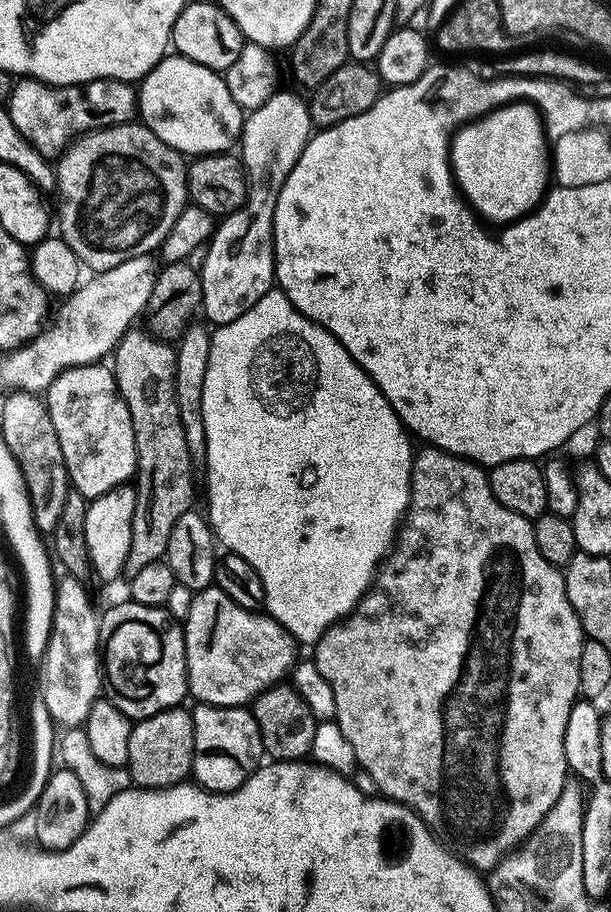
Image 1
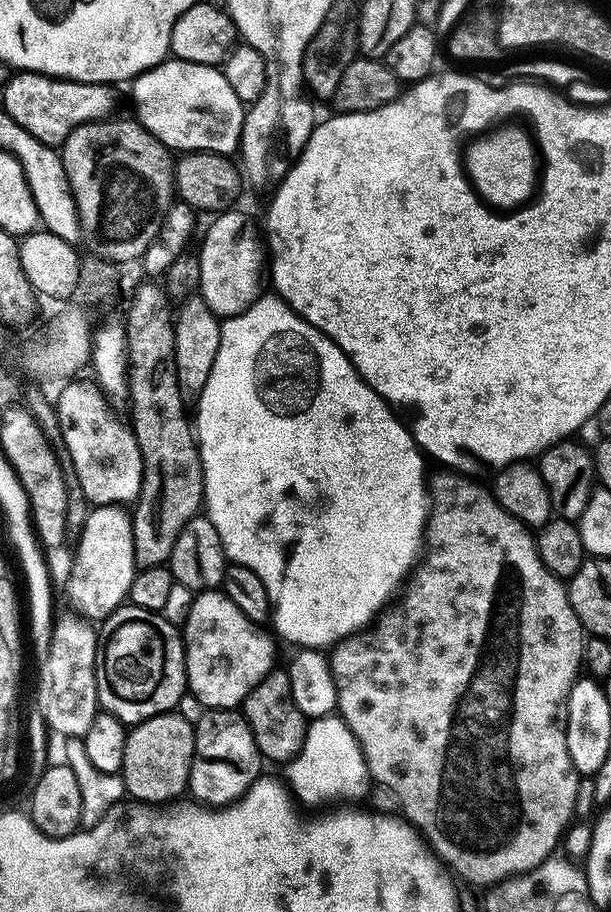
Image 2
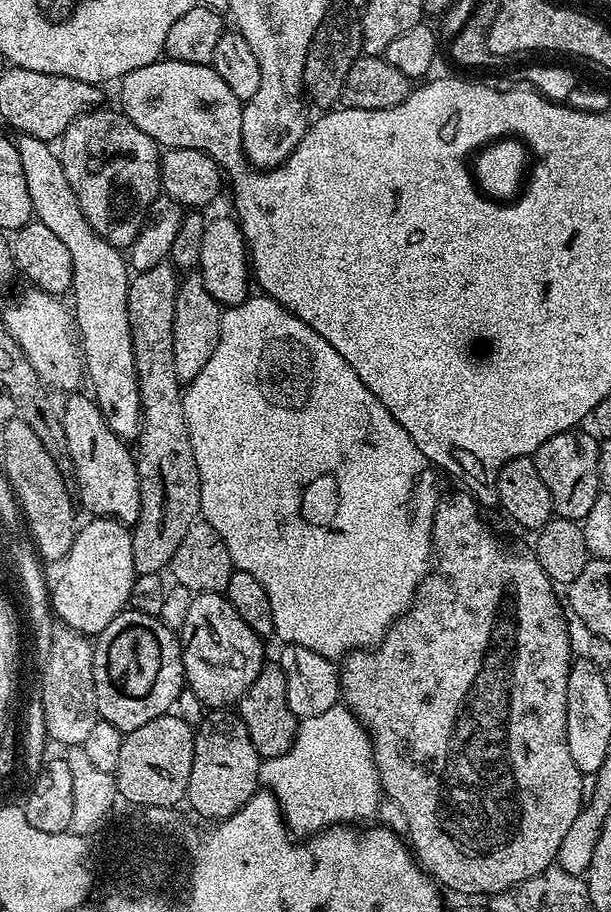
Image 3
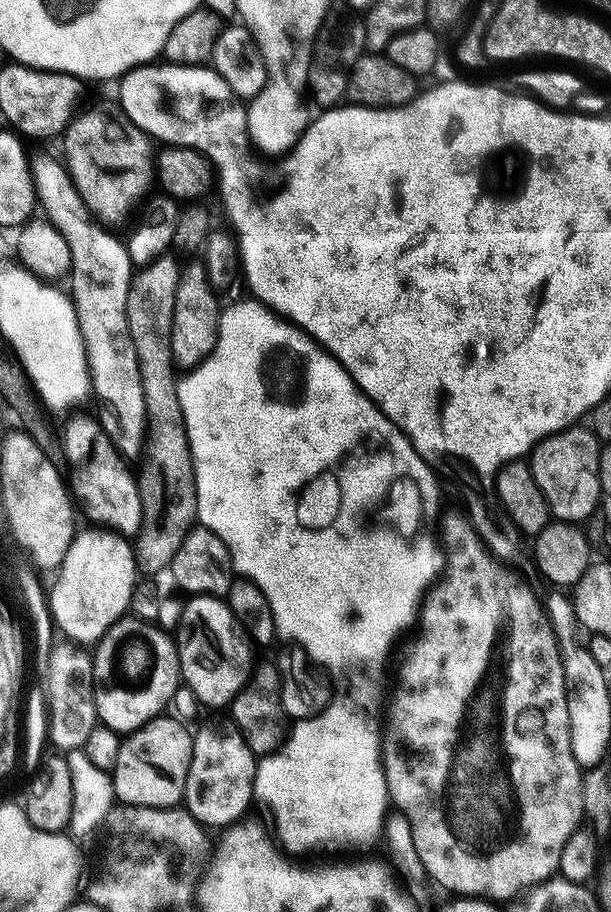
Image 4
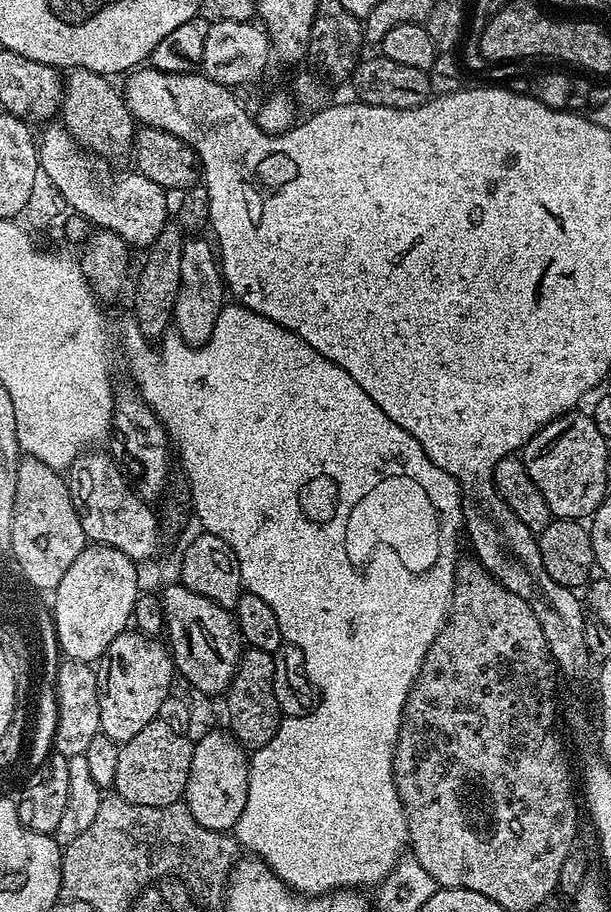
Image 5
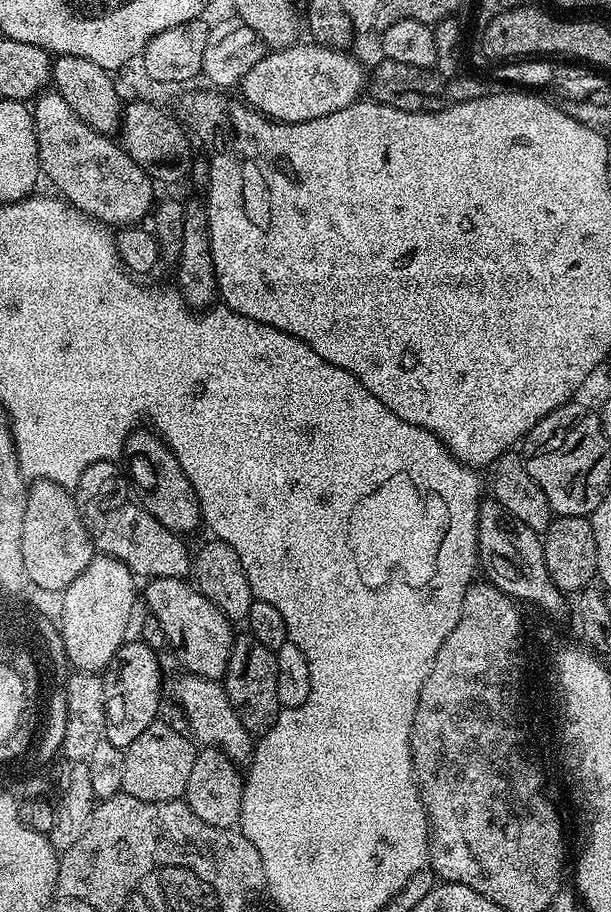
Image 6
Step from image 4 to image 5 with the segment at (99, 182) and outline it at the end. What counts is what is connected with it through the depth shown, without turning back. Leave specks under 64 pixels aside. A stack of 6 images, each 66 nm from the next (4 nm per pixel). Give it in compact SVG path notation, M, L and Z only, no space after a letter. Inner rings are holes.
M86 68L71 69L64 80L62 97L64 127L83 148L91 150L101 158L120 156L127 148L129 151L133 147L138 127L121 89L115 88L108 80L111 79L103 72Z

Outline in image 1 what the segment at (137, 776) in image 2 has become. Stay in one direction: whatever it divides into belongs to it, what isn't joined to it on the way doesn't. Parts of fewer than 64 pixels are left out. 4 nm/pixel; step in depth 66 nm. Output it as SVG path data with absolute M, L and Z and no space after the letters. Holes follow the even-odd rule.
M187 707L167 708L145 720L135 721L130 734L127 770L137 788L169 788L185 783L192 775L194 722Z

